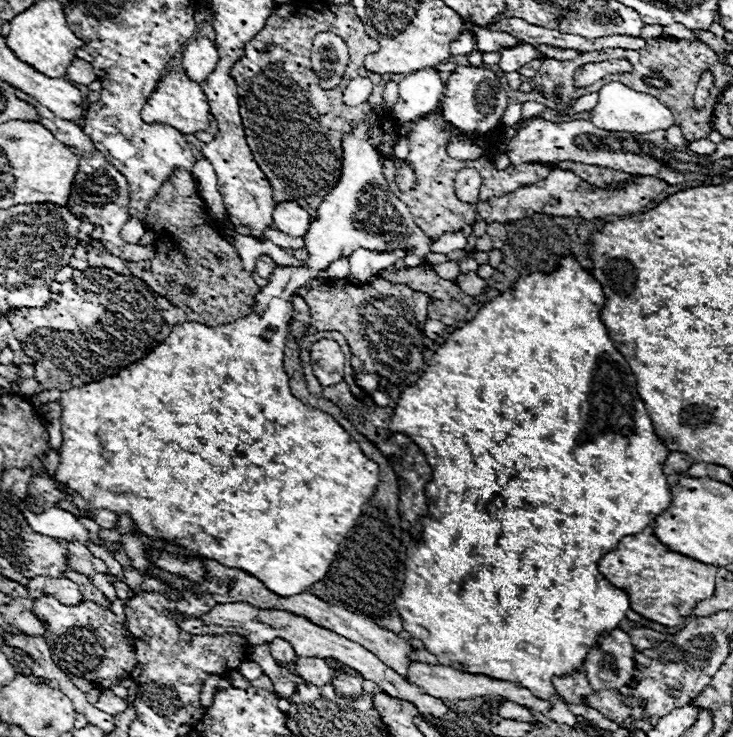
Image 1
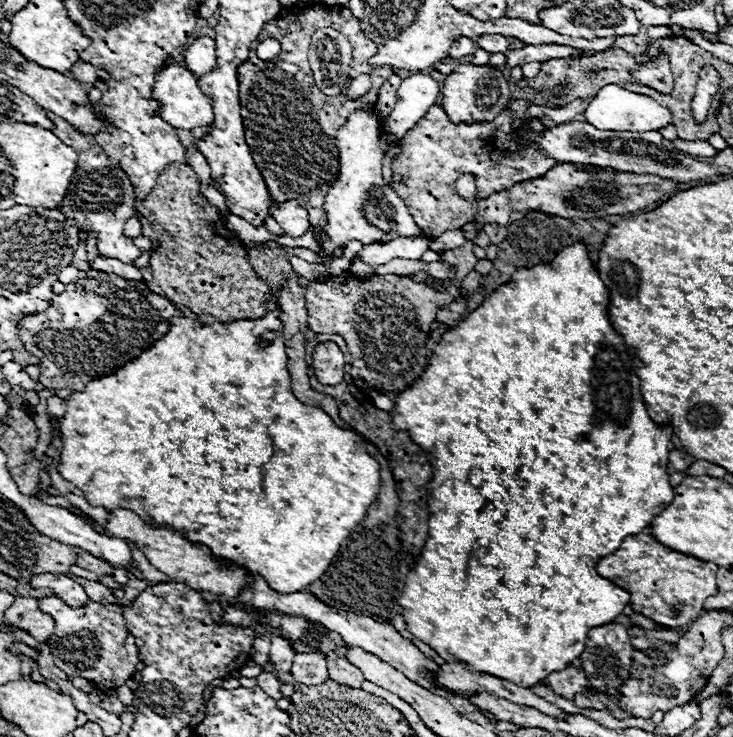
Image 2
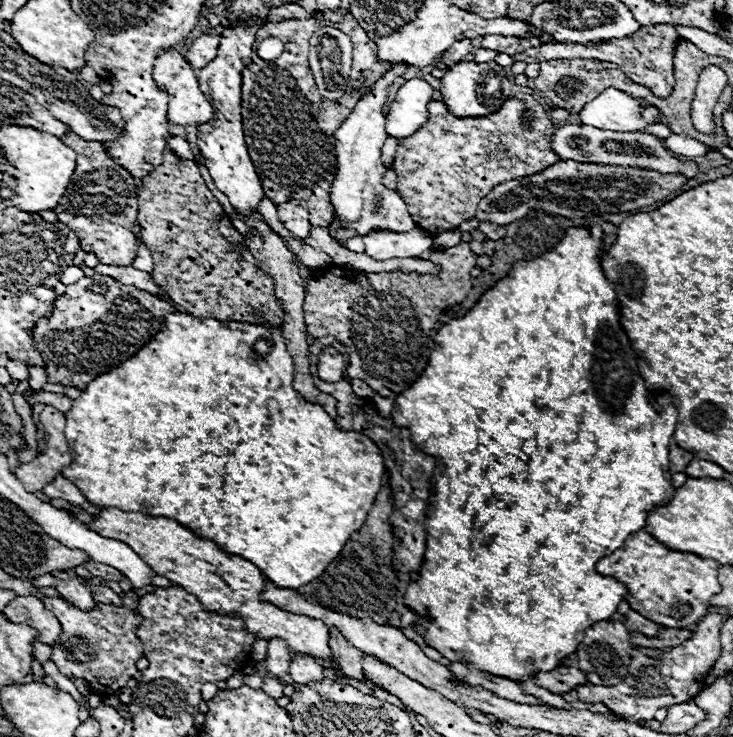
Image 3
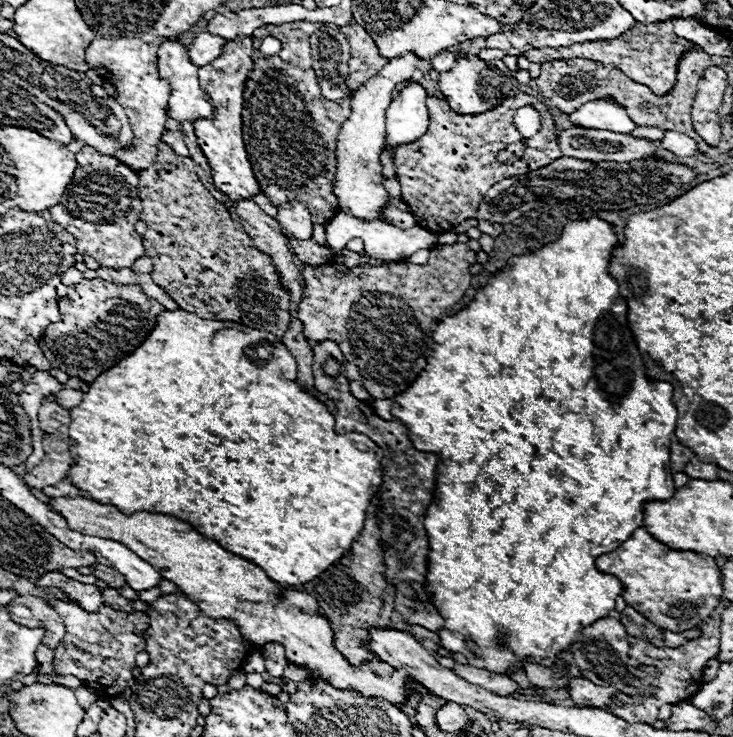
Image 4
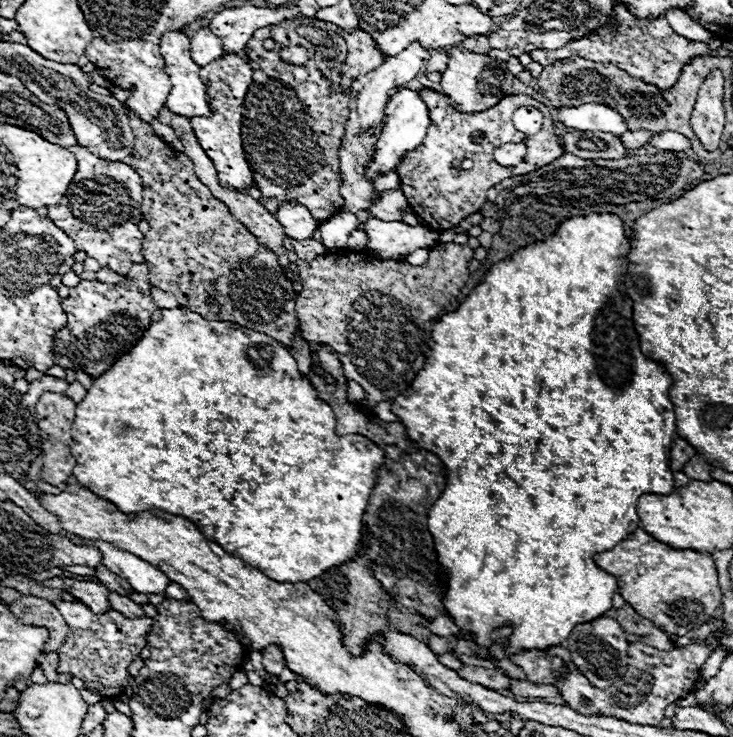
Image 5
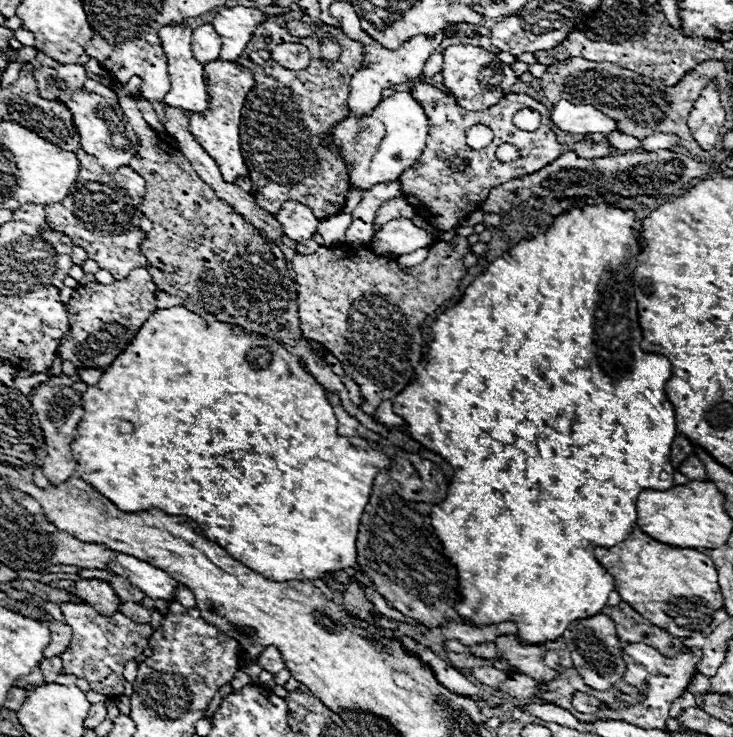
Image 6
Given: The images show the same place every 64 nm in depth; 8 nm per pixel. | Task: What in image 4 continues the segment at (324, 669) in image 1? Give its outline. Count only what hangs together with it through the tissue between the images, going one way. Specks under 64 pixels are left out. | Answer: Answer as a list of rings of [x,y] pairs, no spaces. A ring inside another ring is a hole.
[[[288,666],[284,670],[284,676],[294,680],[294,682],[304,682],[304,680],[310,680],[310,678],[316,678],[316,674],[312,674],[312,670],[304,670],[302,666]]]

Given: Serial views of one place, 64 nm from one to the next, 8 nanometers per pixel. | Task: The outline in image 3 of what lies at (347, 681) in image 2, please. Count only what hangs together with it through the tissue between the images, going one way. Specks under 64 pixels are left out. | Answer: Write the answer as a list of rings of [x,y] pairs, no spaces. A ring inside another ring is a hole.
[[[330,628],[330,650],[336,662],[340,662],[340,674],[348,680],[358,680],[364,678],[362,672],[362,652],[354,648],[336,628]]]

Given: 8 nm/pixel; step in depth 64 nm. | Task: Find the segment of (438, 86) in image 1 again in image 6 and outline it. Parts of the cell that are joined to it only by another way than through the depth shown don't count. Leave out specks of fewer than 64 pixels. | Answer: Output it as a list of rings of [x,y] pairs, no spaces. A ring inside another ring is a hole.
[[[394,92],[378,104],[374,116],[362,118],[360,122],[354,116],[348,116],[340,122],[334,130],[334,138],[340,146],[340,156],[352,164],[350,182],[368,190],[378,182],[398,180],[400,174],[414,164],[426,146],[428,116],[410,92]]]

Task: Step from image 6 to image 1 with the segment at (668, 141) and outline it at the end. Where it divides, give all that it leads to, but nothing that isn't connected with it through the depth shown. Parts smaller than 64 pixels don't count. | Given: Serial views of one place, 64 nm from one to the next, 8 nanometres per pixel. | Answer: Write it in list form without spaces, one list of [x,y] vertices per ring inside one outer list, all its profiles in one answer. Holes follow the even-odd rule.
[[[700,138],[700,140],[694,140],[694,142],[690,142],[688,150],[690,150],[690,152],[696,152],[696,154],[710,156],[710,154],[716,150],[716,144],[714,144],[712,140],[708,140],[708,138]]]

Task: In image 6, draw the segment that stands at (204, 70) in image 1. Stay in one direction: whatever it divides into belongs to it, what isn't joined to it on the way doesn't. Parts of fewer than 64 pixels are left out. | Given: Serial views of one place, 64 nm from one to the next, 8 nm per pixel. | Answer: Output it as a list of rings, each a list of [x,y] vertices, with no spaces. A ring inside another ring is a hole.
[[[202,24],[194,30],[192,52],[196,54],[196,60],[200,60],[202,64],[212,62],[220,56],[220,48],[222,48],[222,38],[216,34],[212,24]]]

